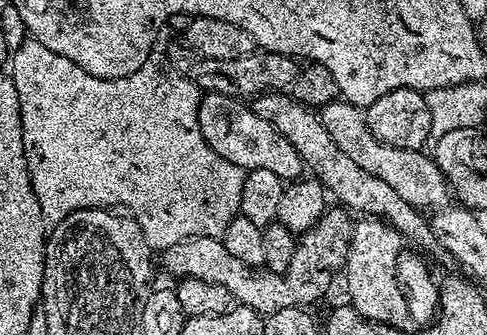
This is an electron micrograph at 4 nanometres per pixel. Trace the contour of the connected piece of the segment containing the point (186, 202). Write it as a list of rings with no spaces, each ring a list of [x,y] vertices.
[[[47,45],[41,46],[41,51],[29,51],[29,55],[37,55],[37,59],[41,59],[41,71],[37,71],[33,79],[29,79],[29,127],[25,130],[25,156],[29,162],[30,172],[35,176],[35,197],[41,206],[41,216],[46,228],[57,227],[59,221],[63,221],[63,217],[76,211],[104,207],[124,209],[131,213],[134,221],[141,226],[149,246],[157,253],[167,250],[171,245],[188,243],[190,239],[197,239],[199,236],[212,239],[224,236],[227,226],[237,214],[240,214],[243,181],[247,173],[241,166],[225,161],[204,140],[199,130],[199,105],[203,94],[201,88],[196,87],[187,76],[164,62],[161,64],[150,61],[127,77],[101,80],[87,73],[87,69],[79,69],[79,65],[67,61],[67,57],[59,57],[59,53],[51,53]]]

